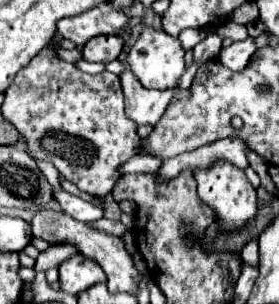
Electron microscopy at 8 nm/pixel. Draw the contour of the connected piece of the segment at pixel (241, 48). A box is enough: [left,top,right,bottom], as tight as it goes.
[219,37,255,71]

